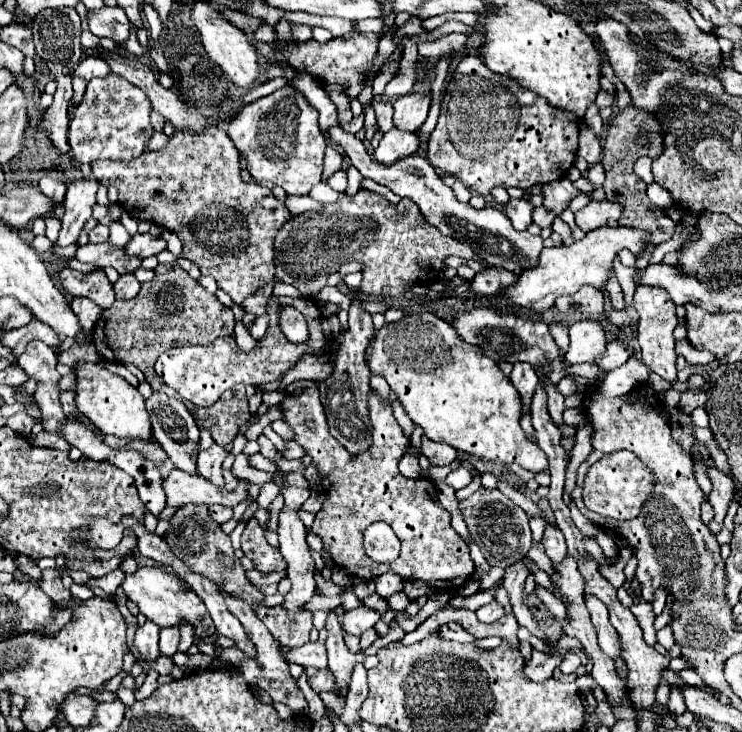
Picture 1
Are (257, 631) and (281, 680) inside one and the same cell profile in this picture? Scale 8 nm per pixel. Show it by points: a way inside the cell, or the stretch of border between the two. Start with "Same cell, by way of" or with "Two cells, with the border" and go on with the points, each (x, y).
Same cell, by way of (260, 641), (284, 674)

